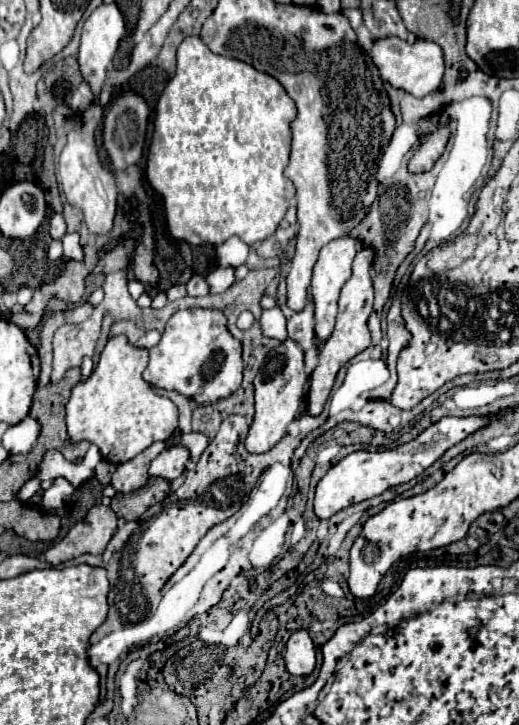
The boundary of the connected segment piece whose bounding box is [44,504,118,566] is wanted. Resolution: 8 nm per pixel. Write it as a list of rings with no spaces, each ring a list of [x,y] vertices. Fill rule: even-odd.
[[[96,504],[88,510],[86,518],[70,528],[70,532],[44,552],[44,558],[52,566],[60,566],[82,554],[102,554],[112,534],[118,528],[118,518],[112,508]]]

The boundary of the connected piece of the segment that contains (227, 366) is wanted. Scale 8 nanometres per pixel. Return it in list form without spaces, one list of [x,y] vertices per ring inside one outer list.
[[[180,310],[162,334],[162,340],[150,350],[150,362],[144,380],[162,390],[176,390],[200,404],[210,404],[238,390],[242,382],[242,346],[226,328],[226,318],[218,310]]]

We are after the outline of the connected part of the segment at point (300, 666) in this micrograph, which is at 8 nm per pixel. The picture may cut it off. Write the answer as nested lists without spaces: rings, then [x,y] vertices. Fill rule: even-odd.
[[[298,630],[290,636],[284,652],[286,670],[294,676],[308,676],[316,666],[316,650],[306,630]]]

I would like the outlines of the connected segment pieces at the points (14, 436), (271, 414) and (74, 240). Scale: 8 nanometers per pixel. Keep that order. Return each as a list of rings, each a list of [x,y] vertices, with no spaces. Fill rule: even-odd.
[[[26,416],[22,422],[12,424],[4,432],[2,446],[10,454],[28,454],[34,448],[36,440],[38,440],[38,432],[40,432],[38,422],[34,418],[30,418],[30,416]]]
[[[286,338],[280,346],[270,350],[264,366],[254,378],[256,390],[256,414],[246,436],[246,450],[252,454],[268,452],[284,434],[288,424],[300,414],[300,396],[304,394],[304,382],[308,374],[304,374],[304,352],[292,338]]]
[[[66,234],[62,238],[63,246],[63,257],[65,259],[82,260],[84,258],[82,245],[80,244],[80,239],[78,234]]]

